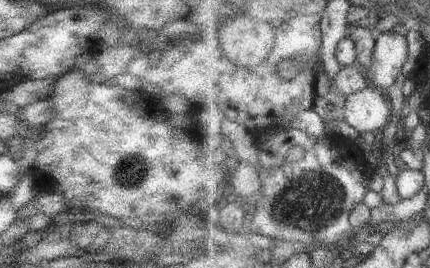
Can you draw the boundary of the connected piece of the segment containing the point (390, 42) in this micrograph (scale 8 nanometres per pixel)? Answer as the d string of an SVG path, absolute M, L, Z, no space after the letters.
M390 31L377 38L373 63L365 68L365 74L382 90L392 88L403 73L409 59L409 38L402 32Z

